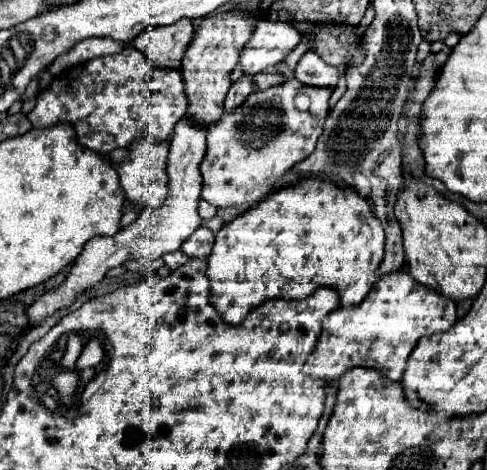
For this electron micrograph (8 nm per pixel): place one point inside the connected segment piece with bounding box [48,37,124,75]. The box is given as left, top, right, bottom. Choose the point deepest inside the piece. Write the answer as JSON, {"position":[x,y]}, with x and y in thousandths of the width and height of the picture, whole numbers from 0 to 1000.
{"position":[175,106]}

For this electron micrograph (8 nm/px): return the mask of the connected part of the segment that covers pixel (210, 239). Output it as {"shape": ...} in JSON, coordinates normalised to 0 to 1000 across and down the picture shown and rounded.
{"shape":[[[407,483],[378,517],[374,517],[374,534],[386,547],[427,547],[439,521],[439,496],[427,483]]]}

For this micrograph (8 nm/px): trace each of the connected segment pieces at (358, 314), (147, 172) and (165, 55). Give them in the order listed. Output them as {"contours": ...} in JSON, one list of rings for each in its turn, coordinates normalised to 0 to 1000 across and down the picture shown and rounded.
{"contours":[[[[809,577],[780,589],[739,649],[694,653],[665,674],[661,713],[624,785],[641,802],[686,811],[710,785],[743,777],[776,781],[797,806],[821,806],[858,721],[924,700],[936,679],[936,640],[916,636],[895,615],[875,615],[834,577]]],[[[296,291],[292,300],[279,300],[275,309],[267,309],[267,334],[242,360],[246,394],[259,411],[259,423],[275,445],[283,436],[283,457],[296,453],[300,445],[329,445],[345,419],[341,309],[345,300],[308,300],[304,291]]],[[[370,40],[357,53],[300,62],[275,83],[275,100],[283,100],[316,143],[370,143],[394,74],[394,45]]]]}

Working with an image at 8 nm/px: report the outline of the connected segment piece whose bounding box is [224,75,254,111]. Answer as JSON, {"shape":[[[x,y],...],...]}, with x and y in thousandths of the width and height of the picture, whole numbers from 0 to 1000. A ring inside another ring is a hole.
{"shape":[[[497,160],[485,177],[476,177],[468,202],[464,202],[464,215],[460,215],[460,232],[472,236],[489,223],[497,223],[497,215],[522,194],[522,172],[517,172],[517,160]]]}

